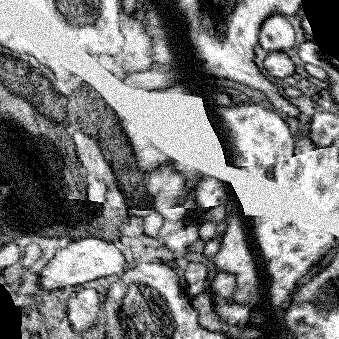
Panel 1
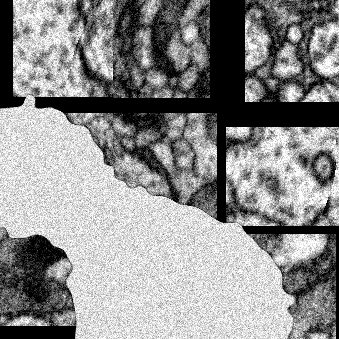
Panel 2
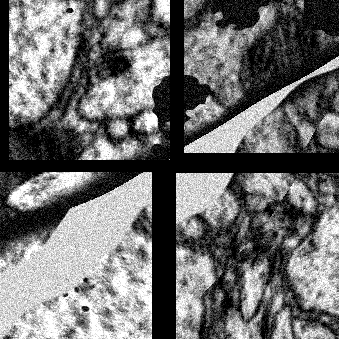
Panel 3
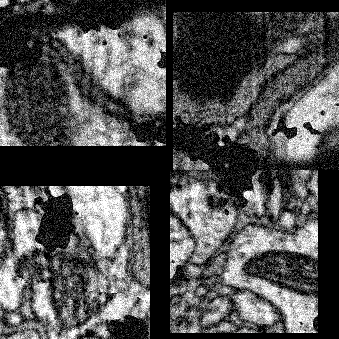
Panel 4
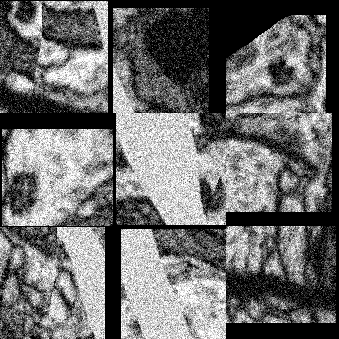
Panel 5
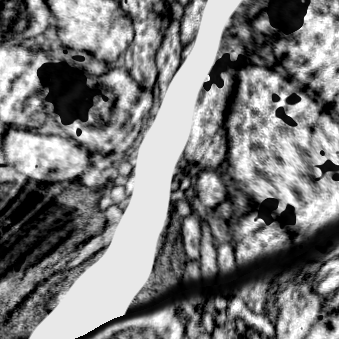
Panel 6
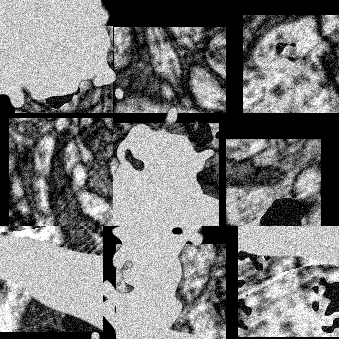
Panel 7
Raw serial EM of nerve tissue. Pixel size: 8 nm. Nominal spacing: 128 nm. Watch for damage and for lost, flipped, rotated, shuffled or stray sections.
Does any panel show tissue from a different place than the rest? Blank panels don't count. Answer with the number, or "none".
3

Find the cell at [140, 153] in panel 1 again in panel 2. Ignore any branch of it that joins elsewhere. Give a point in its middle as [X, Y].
[142, 43]

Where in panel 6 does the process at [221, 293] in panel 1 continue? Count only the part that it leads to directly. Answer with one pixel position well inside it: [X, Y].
[169, 55]

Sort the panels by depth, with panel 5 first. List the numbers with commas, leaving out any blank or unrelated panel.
5, 4, 1, 6, 2, 7

